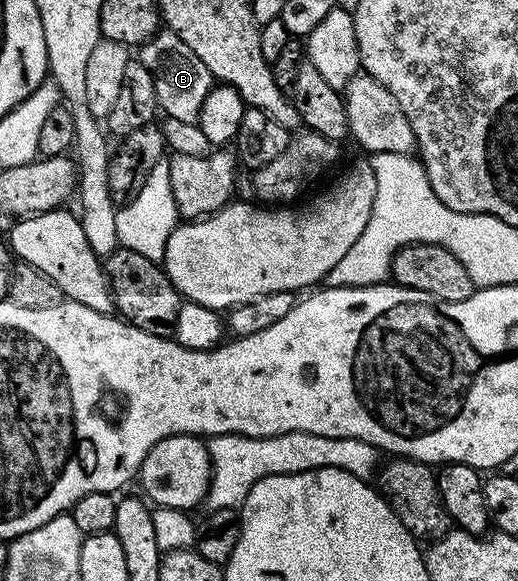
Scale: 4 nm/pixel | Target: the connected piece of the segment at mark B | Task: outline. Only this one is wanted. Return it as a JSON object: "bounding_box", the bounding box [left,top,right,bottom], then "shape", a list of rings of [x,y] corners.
{"bounding_box":[138,30,214,124],"shape":[[[167,30],[159,31],[142,44],[138,50],[140,61],[153,76],[156,84],[157,104],[165,117],[181,120],[185,123],[196,124],[203,108],[203,101],[210,94],[214,86],[214,79],[204,60],[197,56],[184,40],[180,40],[175,33]]]}

